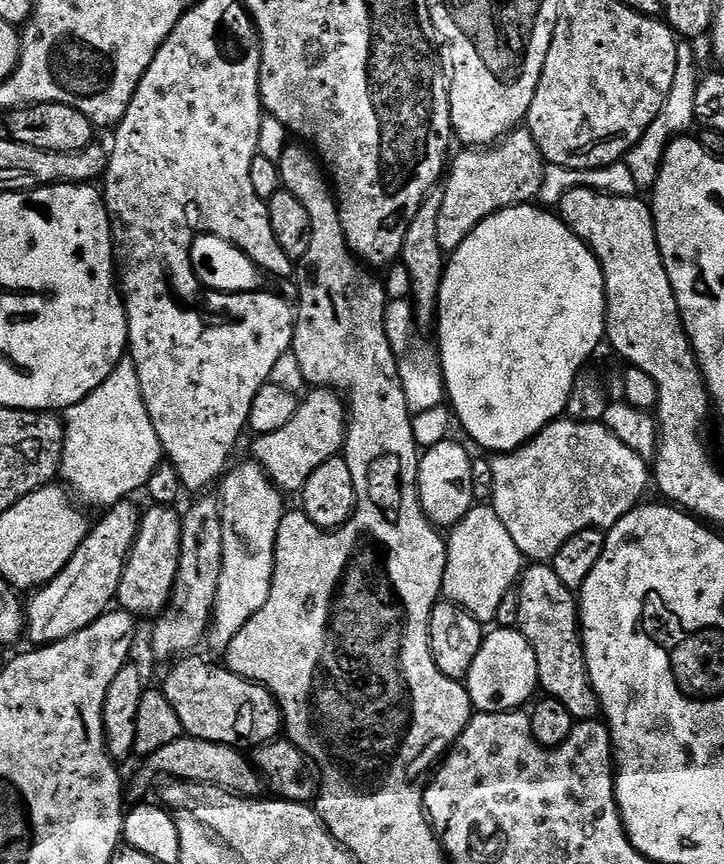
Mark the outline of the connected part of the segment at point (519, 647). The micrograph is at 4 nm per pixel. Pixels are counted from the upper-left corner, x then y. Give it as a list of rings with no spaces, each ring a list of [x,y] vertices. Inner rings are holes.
[[[512,628],[489,631],[470,666],[466,687],[468,696],[472,699],[472,707],[477,713],[511,712],[524,706],[520,704],[527,705],[533,699],[532,691],[537,691],[540,671],[536,665],[536,655],[528,645],[524,633]]]

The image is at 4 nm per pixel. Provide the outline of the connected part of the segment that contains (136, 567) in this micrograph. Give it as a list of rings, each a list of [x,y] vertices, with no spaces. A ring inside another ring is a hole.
[[[152,506],[149,509],[140,517],[140,529],[116,591],[119,607],[137,618],[152,618],[156,609],[170,600],[179,568],[181,513],[176,513],[177,509],[172,506]]]

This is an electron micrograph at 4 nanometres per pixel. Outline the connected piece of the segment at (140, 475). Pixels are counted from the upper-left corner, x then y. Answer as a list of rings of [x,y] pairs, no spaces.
[[[130,358],[122,360],[87,398],[72,405],[66,412],[64,454],[59,475],[68,479],[67,487],[73,493],[76,491],[82,499],[89,500],[92,504],[104,504],[103,506],[111,506],[121,498],[131,497],[131,492],[136,492],[139,488],[141,491],[157,467],[156,452],[158,456],[161,451],[160,439],[156,436],[144,405],[134,362]]]

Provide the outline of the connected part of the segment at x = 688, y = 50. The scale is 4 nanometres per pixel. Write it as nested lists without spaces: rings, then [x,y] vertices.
[[[677,43],[678,62],[674,70],[672,89],[668,95],[668,101],[664,104],[664,111],[656,115],[654,122],[646,130],[644,137],[624,155],[622,163],[630,170],[630,174],[634,174],[637,189],[651,189],[655,185],[656,176],[660,172],[660,163],[664,160],[664,151],[668,149],[668,145],[672,143],[677,134],[683,133],[680,131],[688,123],[693,123],[694,98],[696,97],[698,75],[696,76],[696,52],[688,44],[691,43]]]

